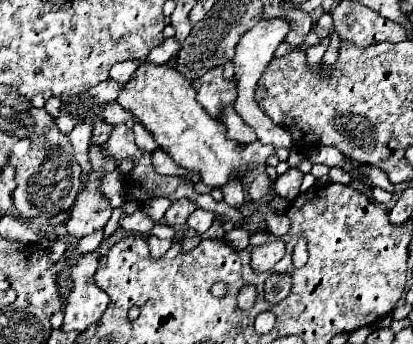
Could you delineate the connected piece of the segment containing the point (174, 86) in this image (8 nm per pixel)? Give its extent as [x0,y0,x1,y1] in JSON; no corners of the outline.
[118,63,274,189]

